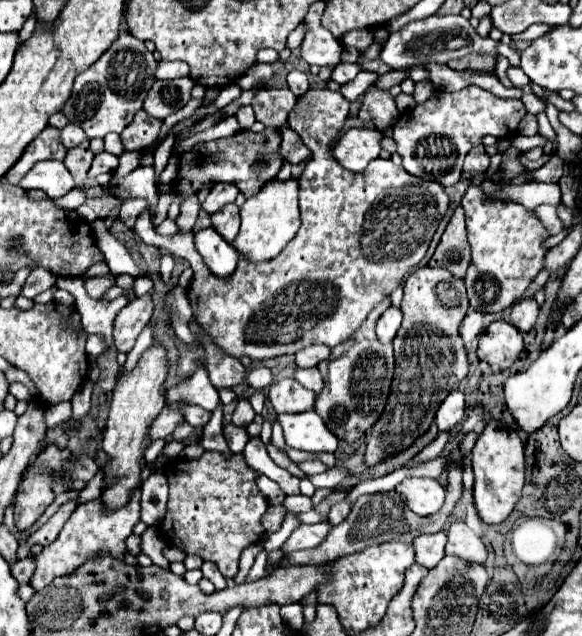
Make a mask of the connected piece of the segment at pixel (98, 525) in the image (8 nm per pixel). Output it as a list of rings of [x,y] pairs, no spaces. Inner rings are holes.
[[[140,486],[130,494],[128,504],[114,512],[106,512],[106,508],[102,506],[102,498],[80,504],[76,512],[64,524],[56,542],[44,546],[42,552],[36,554],[36,570],[30,578],[30,586],[34,590],[42,590],[50,586],[54,578],[74,574],[80,566],[84,566],[88,560],[94,560],[94,558],[112,556],[112,558],[124,560],[124,554],[128,552],[126,538],[132,534],[138,522],[140,522]]]

